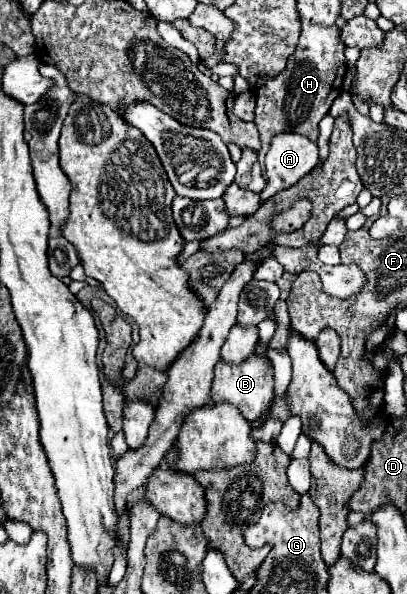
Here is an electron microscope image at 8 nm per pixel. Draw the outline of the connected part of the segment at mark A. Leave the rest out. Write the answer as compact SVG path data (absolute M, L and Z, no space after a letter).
M283 132L271 140L271 148L265 156L267 186L261 198L267 200L273 194L291 188L305 174L309 174L319 162L319 148L301 134Z

